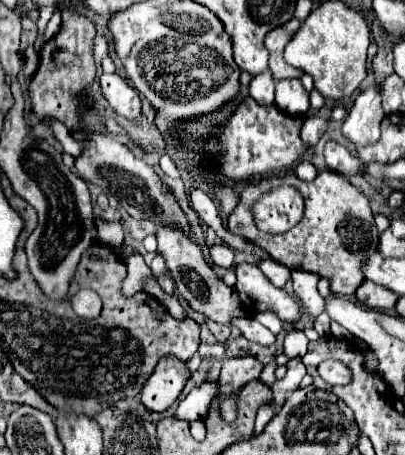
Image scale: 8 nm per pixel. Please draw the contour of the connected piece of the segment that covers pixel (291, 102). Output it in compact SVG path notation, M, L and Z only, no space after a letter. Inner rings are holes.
M284 79L276 83L276 107L288 115L304 115L310 109L308 93L302 89L300 79Z

